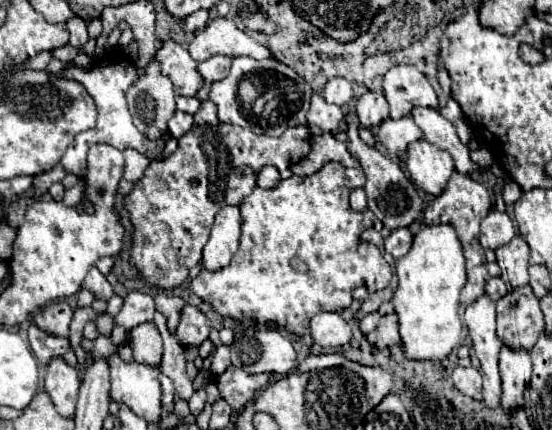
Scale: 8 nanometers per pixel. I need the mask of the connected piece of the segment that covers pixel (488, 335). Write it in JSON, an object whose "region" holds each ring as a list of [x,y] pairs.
{"region":[[[488,295],[466,307],[464,323],[468,325],[472,347],[480,359],[480,371],[484,377],[484,403],[492,409],[500,407],[502,399],[502,379],[498,369],[498,353],[502,341],[496,335],[496,311]]]}

